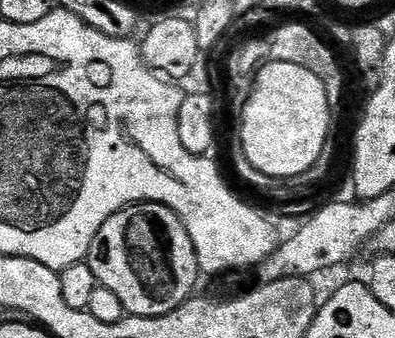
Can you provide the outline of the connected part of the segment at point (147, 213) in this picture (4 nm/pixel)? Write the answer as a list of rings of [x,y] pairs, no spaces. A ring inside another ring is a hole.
[[[131,204],[95,234],[87,257],[100,287],[113,291],[129,316],[162,316],[194,295],[199,269],[183,222],[162,204]]]

